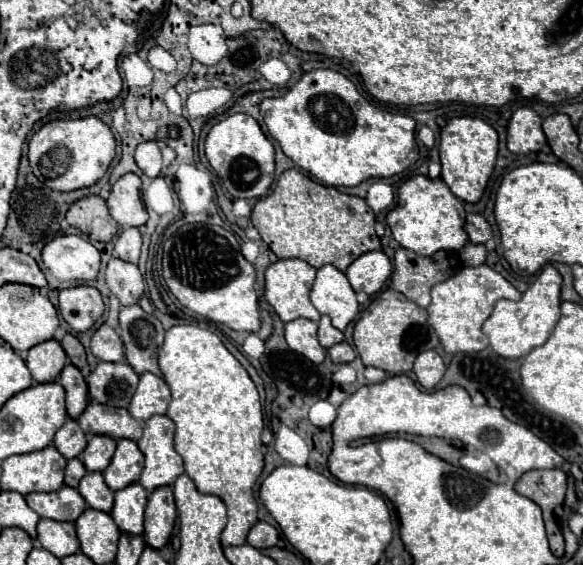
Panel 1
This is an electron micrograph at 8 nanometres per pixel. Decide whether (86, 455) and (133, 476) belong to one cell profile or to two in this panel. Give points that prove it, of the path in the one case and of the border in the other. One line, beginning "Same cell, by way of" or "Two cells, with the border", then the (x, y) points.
Two cells, with the border (103, 473), (105, 471), (105, 468), (107, 468), (107, 466), (109, 465), (109, 462), (111, 462), (111, 458), (115, 453), (117, 447), (117, 439)

